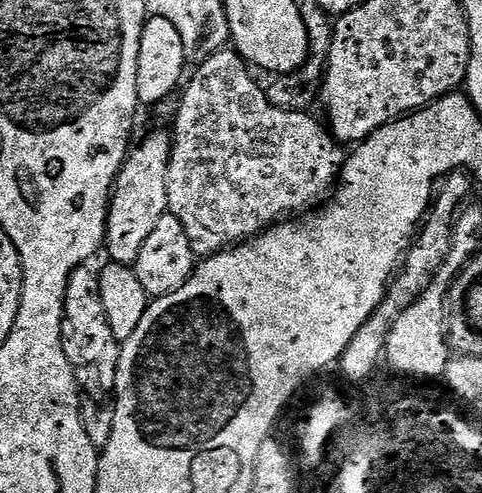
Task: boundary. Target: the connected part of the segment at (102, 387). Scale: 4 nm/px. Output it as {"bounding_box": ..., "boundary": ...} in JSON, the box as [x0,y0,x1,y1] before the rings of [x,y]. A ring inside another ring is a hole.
{"bounding_box":[63,266,121,399],"boundary":[[[90,266],[77,267],[68,279],[67,297],[65,298],[65,317],[63,323],[63,353],[67,353],[67,361],[71,361],[71,369],[77,378],[78,388],[86,396],[93,399],[105,399],[117,390],[117,374],[119,373],[119,357],[121,356],[121,343],[109,327],[105,308],[101,300],[98,274],[90,270]]]}

